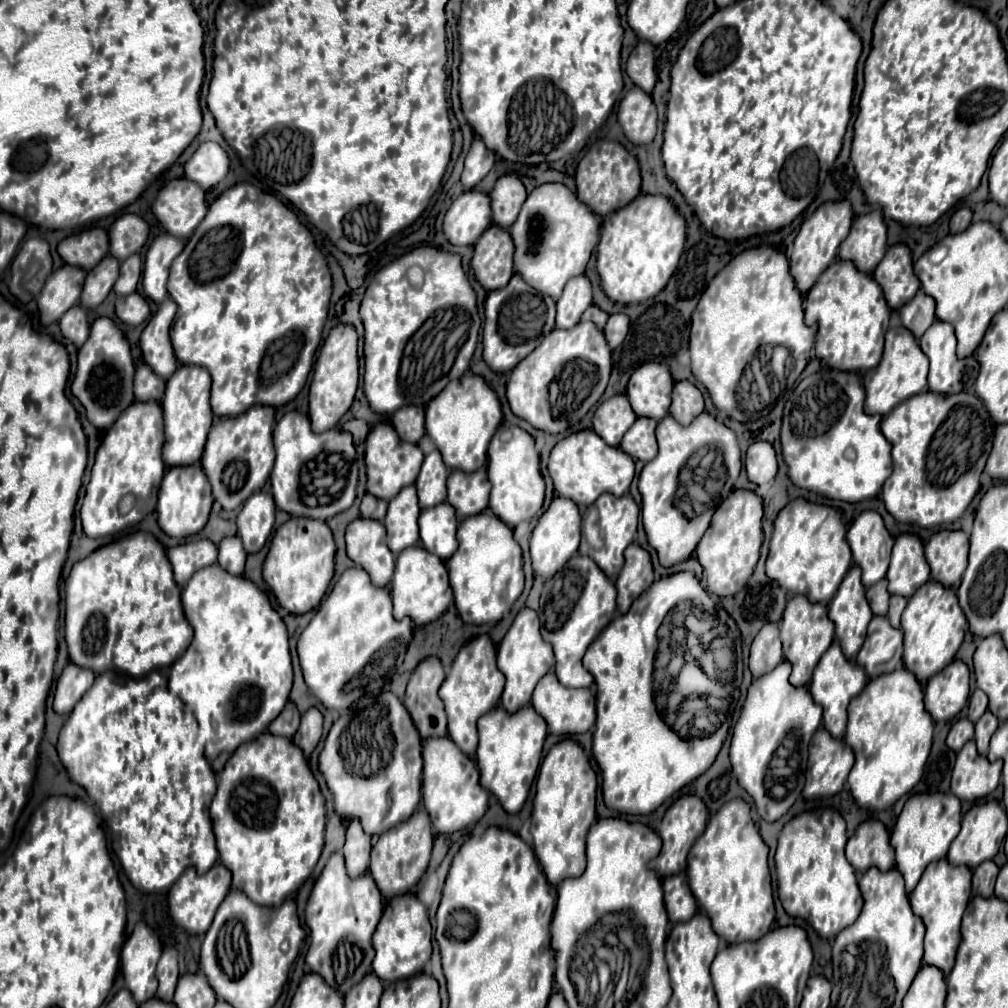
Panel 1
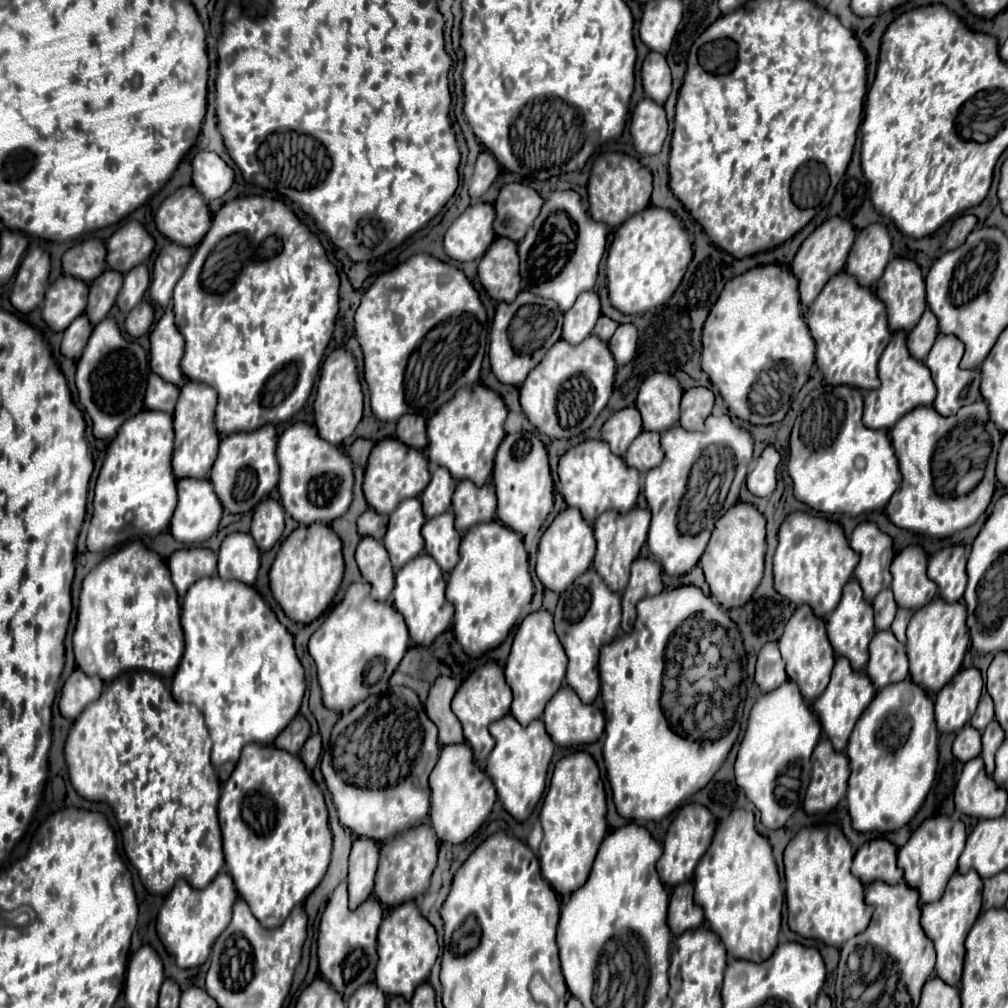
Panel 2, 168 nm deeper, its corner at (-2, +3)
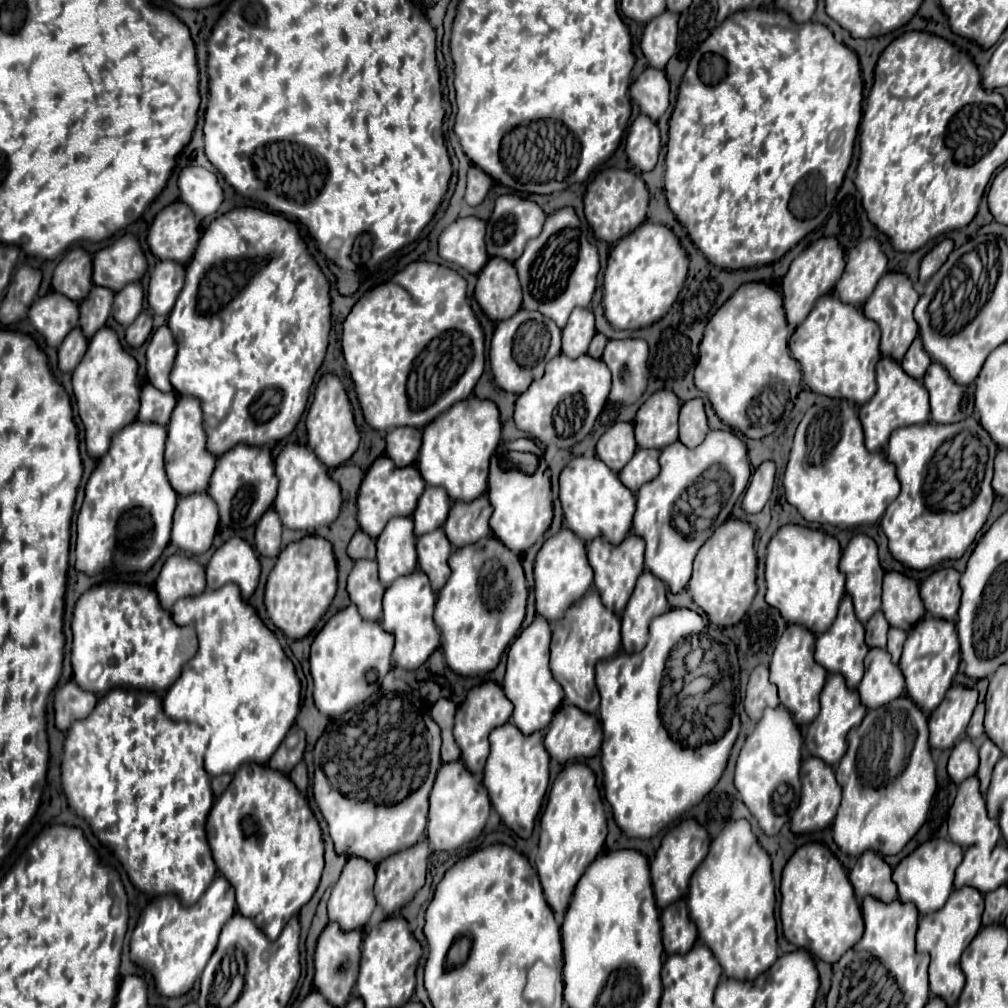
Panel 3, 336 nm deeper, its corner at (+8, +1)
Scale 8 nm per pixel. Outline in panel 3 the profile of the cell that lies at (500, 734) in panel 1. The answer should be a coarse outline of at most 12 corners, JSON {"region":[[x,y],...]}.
{"region":[[507,722],[489,736],[483,784],[529,838],[549,786],[543,734]]}

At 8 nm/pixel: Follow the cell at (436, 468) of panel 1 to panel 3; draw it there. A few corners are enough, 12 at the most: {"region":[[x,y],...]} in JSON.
{"region":[[427,486],[413,512],[415,534],[441,528],[451,510],[445,490]]}

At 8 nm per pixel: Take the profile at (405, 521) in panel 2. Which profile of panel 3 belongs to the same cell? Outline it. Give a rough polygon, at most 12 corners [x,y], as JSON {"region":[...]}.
{"region":[[393,518],[377,538],[387,588],[417,568],[411,518]]}

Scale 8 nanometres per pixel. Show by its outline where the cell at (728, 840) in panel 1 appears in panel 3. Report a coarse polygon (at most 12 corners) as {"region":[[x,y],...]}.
{"region":[[713,838],[687,906],[727,978],[777,960],[771,858]]}

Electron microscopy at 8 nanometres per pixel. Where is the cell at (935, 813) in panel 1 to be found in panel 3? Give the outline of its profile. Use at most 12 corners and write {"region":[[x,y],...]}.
{"region":[[929,840],[893,870],[901,902],[921,916],[953,892],[961,846]]}

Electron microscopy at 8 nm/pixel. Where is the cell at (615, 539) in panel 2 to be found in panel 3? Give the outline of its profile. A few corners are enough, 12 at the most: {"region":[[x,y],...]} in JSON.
{"region":[[645,542],[587,544],[595,590],[623,614],[643,572]]}

